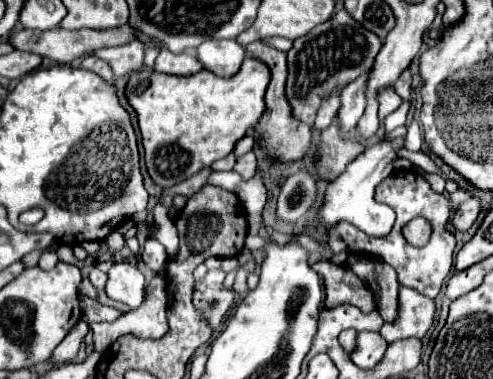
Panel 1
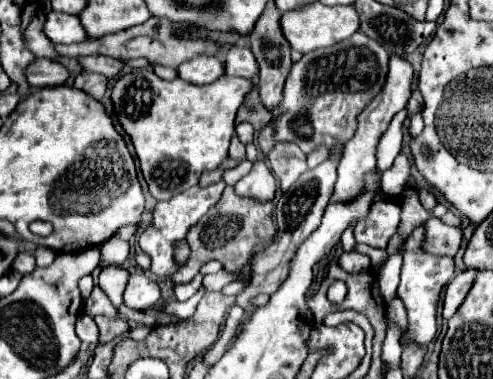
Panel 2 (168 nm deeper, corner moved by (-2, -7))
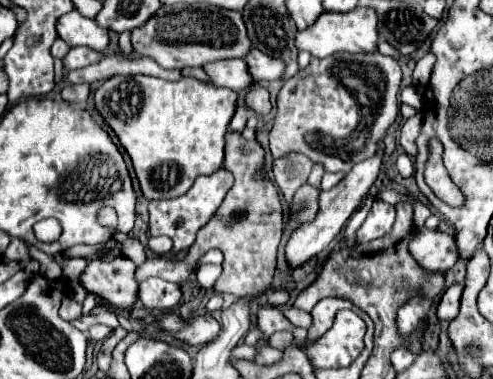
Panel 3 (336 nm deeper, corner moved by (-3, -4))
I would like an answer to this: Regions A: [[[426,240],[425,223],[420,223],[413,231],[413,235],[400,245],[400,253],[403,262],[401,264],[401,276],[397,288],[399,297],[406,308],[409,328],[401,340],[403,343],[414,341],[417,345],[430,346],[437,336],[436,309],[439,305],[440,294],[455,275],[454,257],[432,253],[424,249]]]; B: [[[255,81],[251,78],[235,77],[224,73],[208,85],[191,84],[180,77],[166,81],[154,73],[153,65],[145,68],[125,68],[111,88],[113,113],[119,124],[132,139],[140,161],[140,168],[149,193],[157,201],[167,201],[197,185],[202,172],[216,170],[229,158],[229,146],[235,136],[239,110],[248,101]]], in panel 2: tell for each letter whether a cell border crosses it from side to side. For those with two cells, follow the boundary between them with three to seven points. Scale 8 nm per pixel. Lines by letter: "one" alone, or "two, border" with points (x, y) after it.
A: one
B: one

